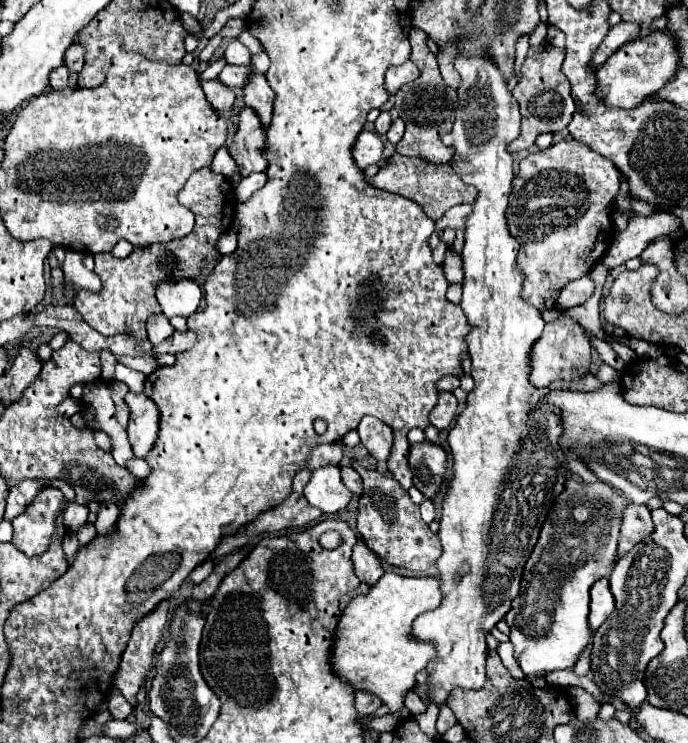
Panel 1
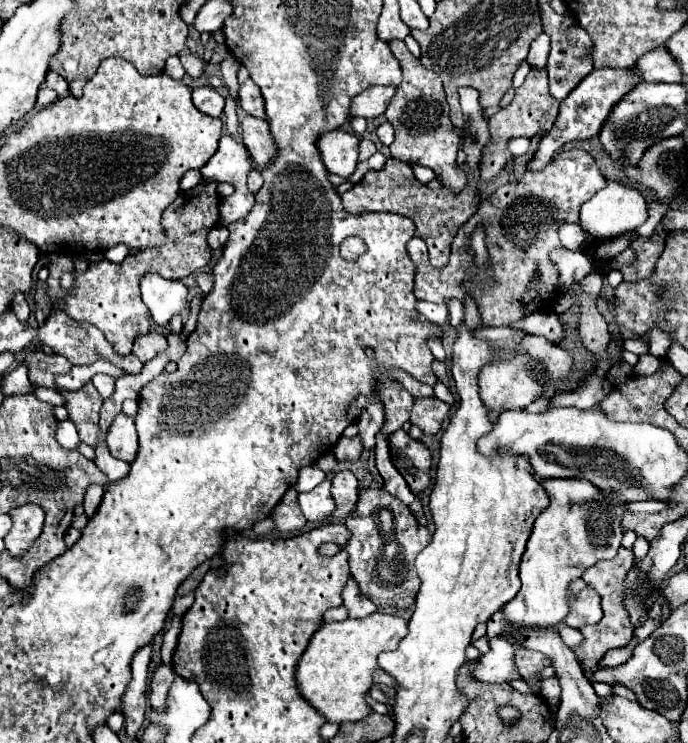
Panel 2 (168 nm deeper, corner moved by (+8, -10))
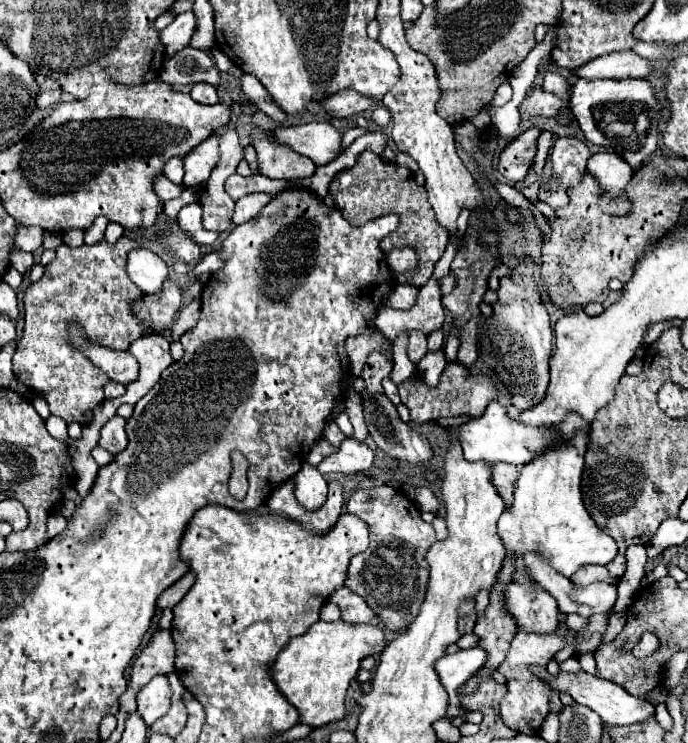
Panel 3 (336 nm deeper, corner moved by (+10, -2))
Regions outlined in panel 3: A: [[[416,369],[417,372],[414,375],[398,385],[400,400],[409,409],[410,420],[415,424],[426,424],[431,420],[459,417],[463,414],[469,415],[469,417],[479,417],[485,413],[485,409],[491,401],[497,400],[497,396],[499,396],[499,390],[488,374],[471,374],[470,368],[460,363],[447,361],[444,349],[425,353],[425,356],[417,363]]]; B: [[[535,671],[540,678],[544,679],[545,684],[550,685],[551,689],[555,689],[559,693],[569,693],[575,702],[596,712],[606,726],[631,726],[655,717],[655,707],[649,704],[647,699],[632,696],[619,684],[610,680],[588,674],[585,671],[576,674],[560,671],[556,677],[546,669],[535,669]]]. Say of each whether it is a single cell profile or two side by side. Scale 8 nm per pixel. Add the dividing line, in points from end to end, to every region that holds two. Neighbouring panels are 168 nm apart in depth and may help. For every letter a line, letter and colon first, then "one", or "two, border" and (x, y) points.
A: two, border (449, 362), (442, 371), (439, 381), (435, 386), (428, 385), (417, 371)
B: one

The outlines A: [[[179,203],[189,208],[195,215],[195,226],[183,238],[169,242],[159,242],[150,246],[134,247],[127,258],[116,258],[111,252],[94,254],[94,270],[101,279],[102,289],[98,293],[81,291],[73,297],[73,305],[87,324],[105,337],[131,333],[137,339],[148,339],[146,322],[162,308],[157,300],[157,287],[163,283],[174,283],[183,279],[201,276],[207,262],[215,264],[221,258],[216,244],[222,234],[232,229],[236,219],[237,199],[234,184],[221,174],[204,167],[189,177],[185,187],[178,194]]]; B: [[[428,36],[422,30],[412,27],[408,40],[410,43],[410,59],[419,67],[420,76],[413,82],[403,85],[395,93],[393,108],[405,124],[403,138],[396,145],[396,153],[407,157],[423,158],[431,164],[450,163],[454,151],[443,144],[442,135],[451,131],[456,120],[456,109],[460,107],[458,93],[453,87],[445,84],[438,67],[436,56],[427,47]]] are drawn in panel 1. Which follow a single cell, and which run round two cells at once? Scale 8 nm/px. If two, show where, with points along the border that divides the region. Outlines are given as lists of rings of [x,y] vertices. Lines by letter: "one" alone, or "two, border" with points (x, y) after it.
A: one
B: one

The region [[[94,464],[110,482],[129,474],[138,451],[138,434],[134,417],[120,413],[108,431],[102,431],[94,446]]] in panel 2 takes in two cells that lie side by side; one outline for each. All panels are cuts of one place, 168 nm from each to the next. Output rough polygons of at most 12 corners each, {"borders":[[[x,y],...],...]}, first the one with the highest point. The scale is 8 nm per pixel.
{"borders":[[[120,413],[107,431],[112,456],[131,465],[137,457],[134,417]],[[102,431],[94,464],[110,482],[129,474],[130,464],[112,456]]]}

